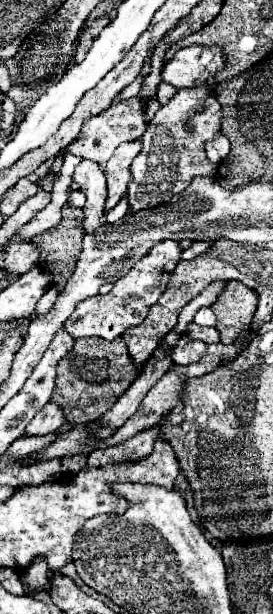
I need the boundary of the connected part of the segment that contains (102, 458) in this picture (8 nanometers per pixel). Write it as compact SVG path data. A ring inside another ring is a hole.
M146 428L144 432L138 432L130 440L120 442L118 446L106 446L98 448L90 454L90 466L104 466L110 462L126 462L126 460L142 460L144 456L152 454L154 442L160 438L160 428Z

